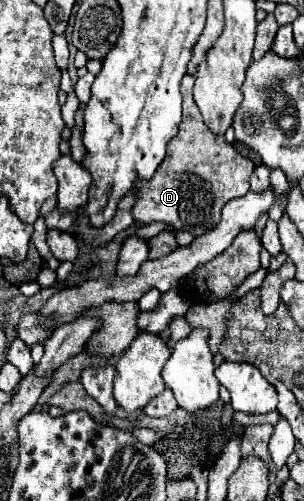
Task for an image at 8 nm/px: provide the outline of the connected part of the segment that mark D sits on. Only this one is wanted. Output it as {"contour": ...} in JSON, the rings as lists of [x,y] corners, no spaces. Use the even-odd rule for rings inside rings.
{"contour":[[[194,76],[182,78],[182,98],[184,114],[180,122],[180,132],[170,140],[166,158],[158,166],[150,180],[136,182],[130,192],[136,202],[132,206],[132,218],[138,224],[164,222],[174,232],[188,232],[194,238],[206,234],[220,222],[222,208],[234,196],[244,196],[250,190],[250,176],[254,172],[254,162],[244,158],[234,150],[232,144],[218,136],[202,124],[202,114],[192,98]]]}

